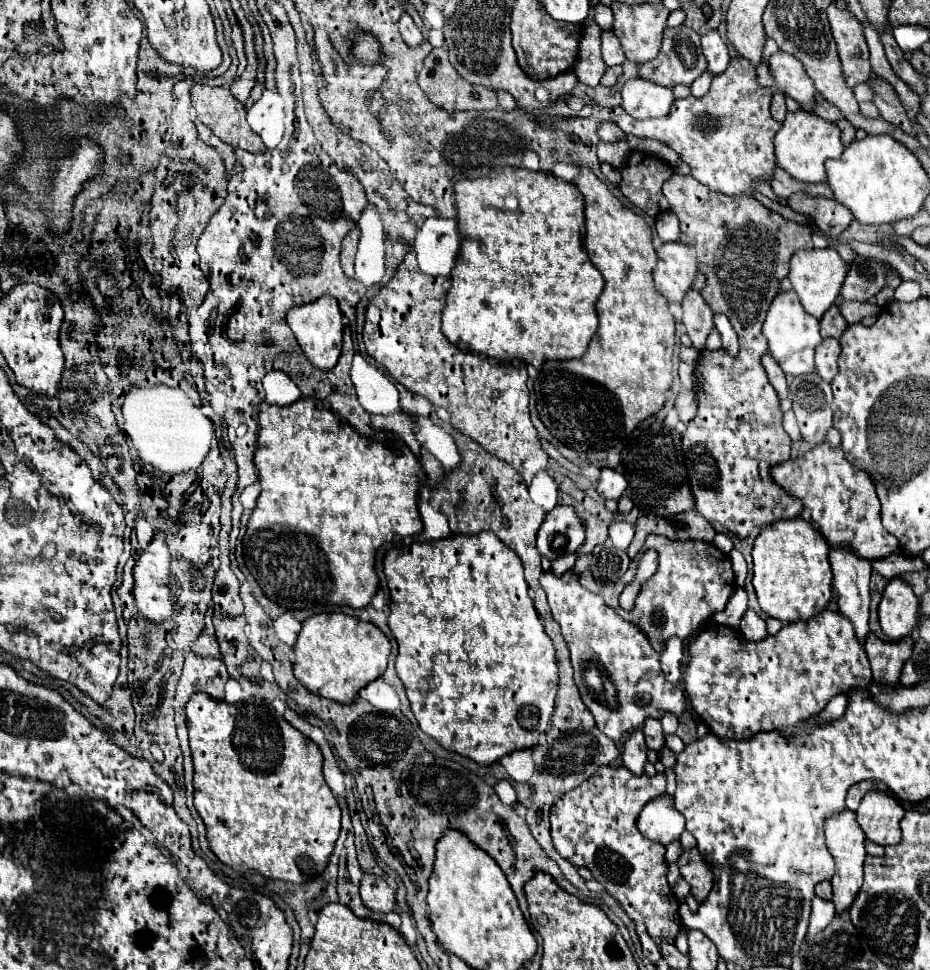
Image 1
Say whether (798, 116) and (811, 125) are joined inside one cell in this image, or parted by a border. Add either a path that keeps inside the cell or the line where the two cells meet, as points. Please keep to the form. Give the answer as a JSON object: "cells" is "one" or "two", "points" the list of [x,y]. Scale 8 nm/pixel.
{"cells":"one","points":[[805,119]]}

